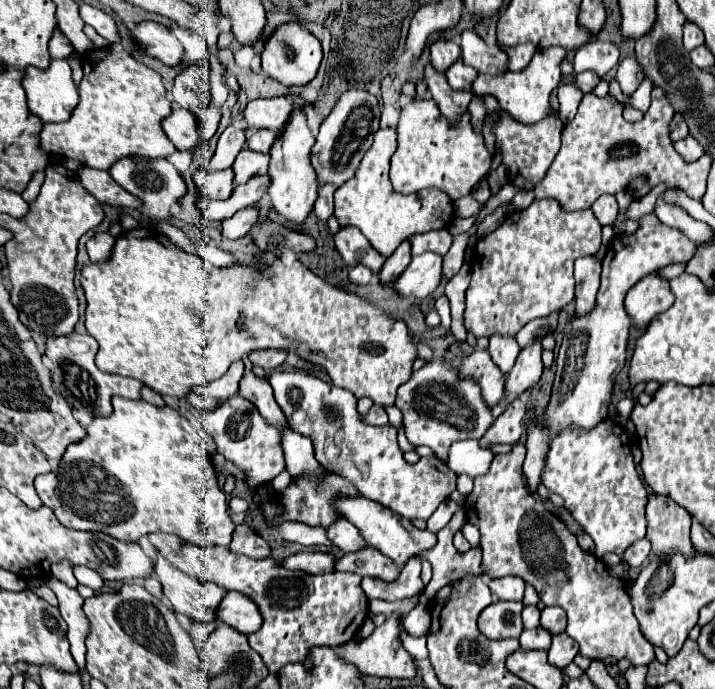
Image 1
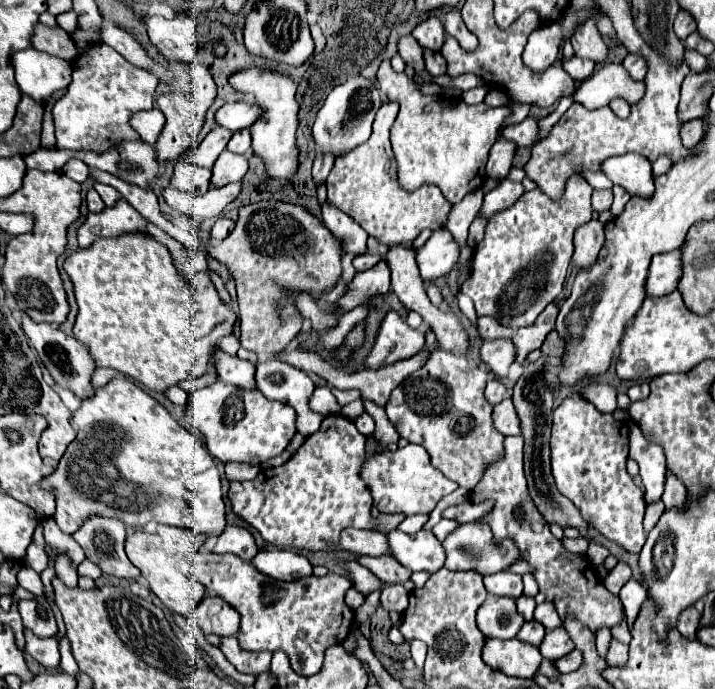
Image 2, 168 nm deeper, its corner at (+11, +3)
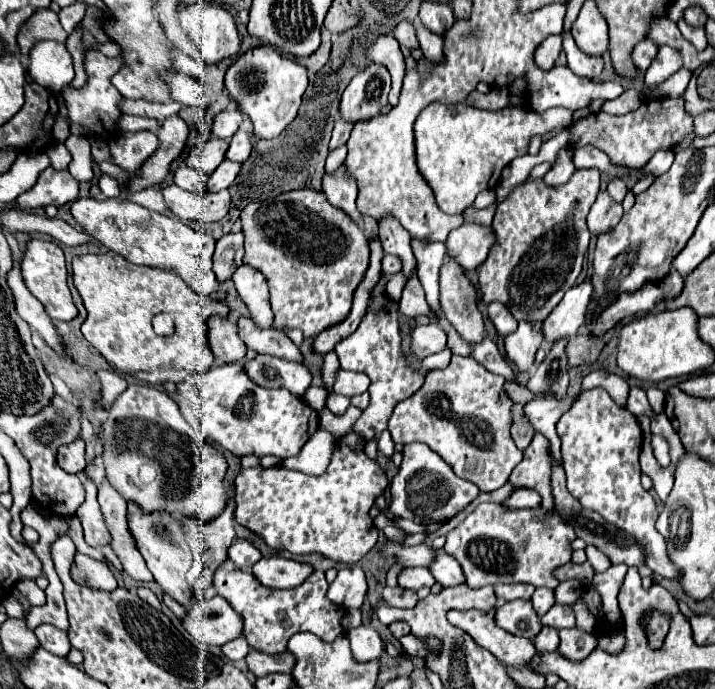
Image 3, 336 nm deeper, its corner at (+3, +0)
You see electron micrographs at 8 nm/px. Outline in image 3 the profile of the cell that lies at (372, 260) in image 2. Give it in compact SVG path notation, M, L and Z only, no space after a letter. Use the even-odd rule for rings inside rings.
M385 255L383 257L383 267L381 267L385 273L399 273L401 271L401 259L395 257L395 255Z

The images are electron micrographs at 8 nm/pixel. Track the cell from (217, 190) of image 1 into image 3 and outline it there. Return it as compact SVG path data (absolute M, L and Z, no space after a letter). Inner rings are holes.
M181 165L175 171L173 181L177 187L191 191L191 193L205 193L205 187L207 187L207 175L199 173L197 169L189 169L187 165Z

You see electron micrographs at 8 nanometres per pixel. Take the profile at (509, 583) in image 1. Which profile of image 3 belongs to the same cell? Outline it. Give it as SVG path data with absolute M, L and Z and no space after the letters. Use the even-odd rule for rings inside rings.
M499 583L495 587L495 595L503 601L513 601L513 599L531 599L535 587L533 585L523 585L523 583L511 583L511 585L505 585L505 583Z

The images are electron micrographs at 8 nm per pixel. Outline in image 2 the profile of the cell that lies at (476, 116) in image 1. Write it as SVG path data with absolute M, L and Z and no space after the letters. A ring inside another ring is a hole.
M480 86L462 93L462 100L469 105L474 105L482 102L489 89L485 86Z

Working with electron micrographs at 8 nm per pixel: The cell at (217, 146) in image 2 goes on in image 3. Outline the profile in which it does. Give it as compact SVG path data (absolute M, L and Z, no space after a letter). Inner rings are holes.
M211 137L207 139L203 145L193 147L185 159L185 163L205 175L211 175L213 169L217 169L217 165L225 159L225 151L227 151L227 141L225 139L217 139Z

